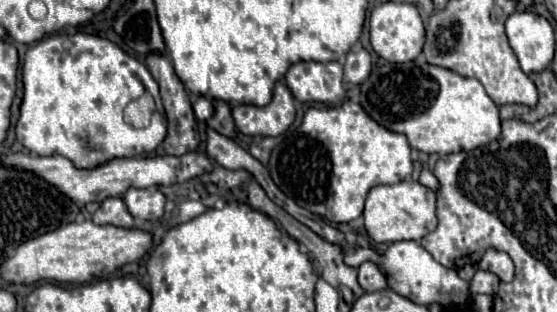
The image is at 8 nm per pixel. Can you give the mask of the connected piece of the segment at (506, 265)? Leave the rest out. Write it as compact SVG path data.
M494 249L486 251L478 267L482 271L492 271L500 281L510 281L514 277L514 263L508 257L508 253L502 253L502 251L494 251Z

